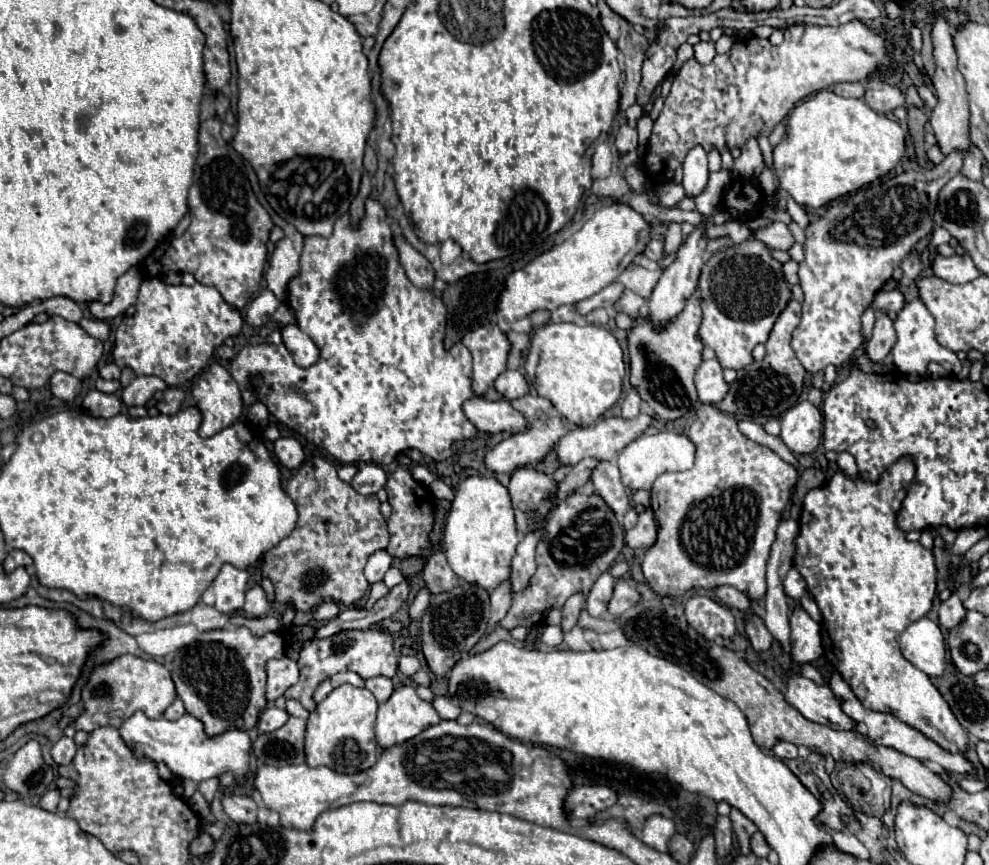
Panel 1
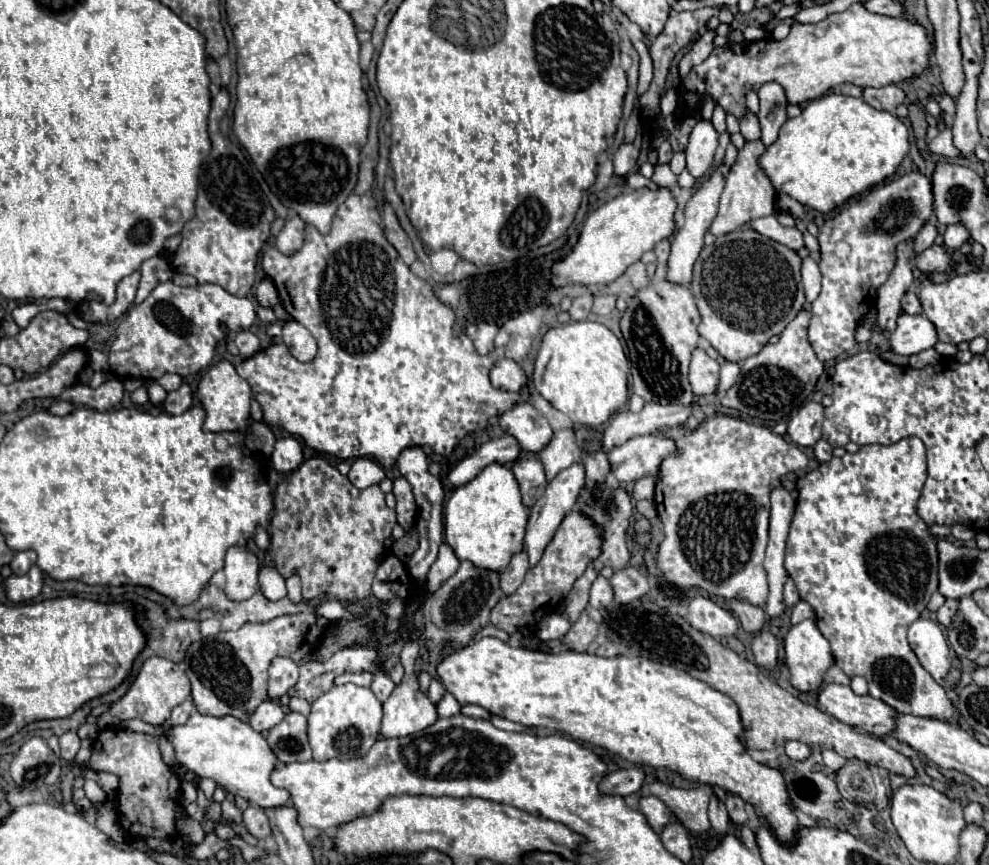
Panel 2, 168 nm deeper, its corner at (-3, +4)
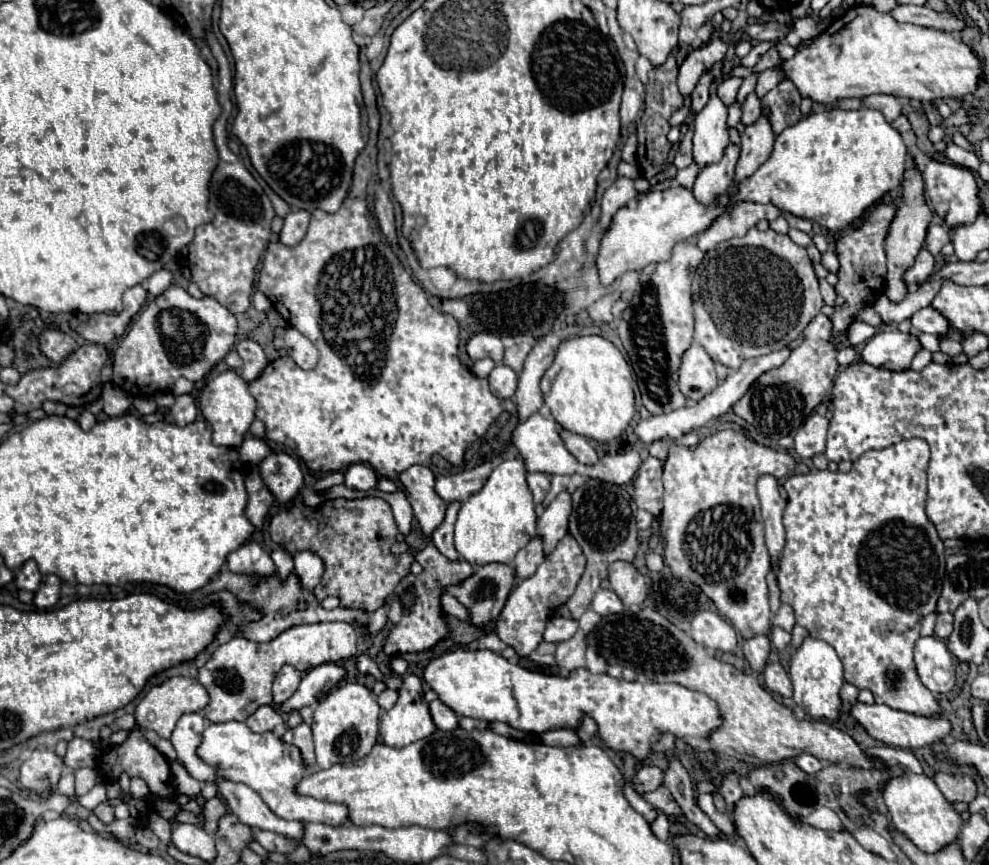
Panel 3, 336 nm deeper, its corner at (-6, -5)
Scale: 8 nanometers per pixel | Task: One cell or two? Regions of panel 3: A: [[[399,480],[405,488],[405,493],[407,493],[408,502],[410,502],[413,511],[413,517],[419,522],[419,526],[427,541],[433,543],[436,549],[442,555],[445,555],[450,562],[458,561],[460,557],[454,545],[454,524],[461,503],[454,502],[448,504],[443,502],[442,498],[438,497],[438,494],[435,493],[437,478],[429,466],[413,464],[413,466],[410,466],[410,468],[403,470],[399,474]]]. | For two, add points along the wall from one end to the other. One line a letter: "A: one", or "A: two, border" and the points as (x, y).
A: two, border (448, 504), (444, 517), (430, 535), (431, 541)

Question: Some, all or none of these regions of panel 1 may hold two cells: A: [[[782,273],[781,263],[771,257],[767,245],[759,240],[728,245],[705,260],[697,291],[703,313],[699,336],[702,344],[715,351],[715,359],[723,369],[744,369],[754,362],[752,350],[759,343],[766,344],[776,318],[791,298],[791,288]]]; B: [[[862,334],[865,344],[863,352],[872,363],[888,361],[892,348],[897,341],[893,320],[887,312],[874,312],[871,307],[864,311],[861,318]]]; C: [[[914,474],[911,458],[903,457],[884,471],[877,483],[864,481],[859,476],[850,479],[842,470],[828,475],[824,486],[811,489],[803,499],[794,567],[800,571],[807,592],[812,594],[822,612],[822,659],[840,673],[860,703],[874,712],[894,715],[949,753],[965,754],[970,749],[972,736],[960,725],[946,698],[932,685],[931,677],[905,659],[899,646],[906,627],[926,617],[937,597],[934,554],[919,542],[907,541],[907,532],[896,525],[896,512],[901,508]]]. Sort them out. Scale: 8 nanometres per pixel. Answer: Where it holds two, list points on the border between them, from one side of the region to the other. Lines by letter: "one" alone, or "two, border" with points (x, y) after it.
A: one
B: two, border (876, 313), (871, 335), (867, 342)
C: one

